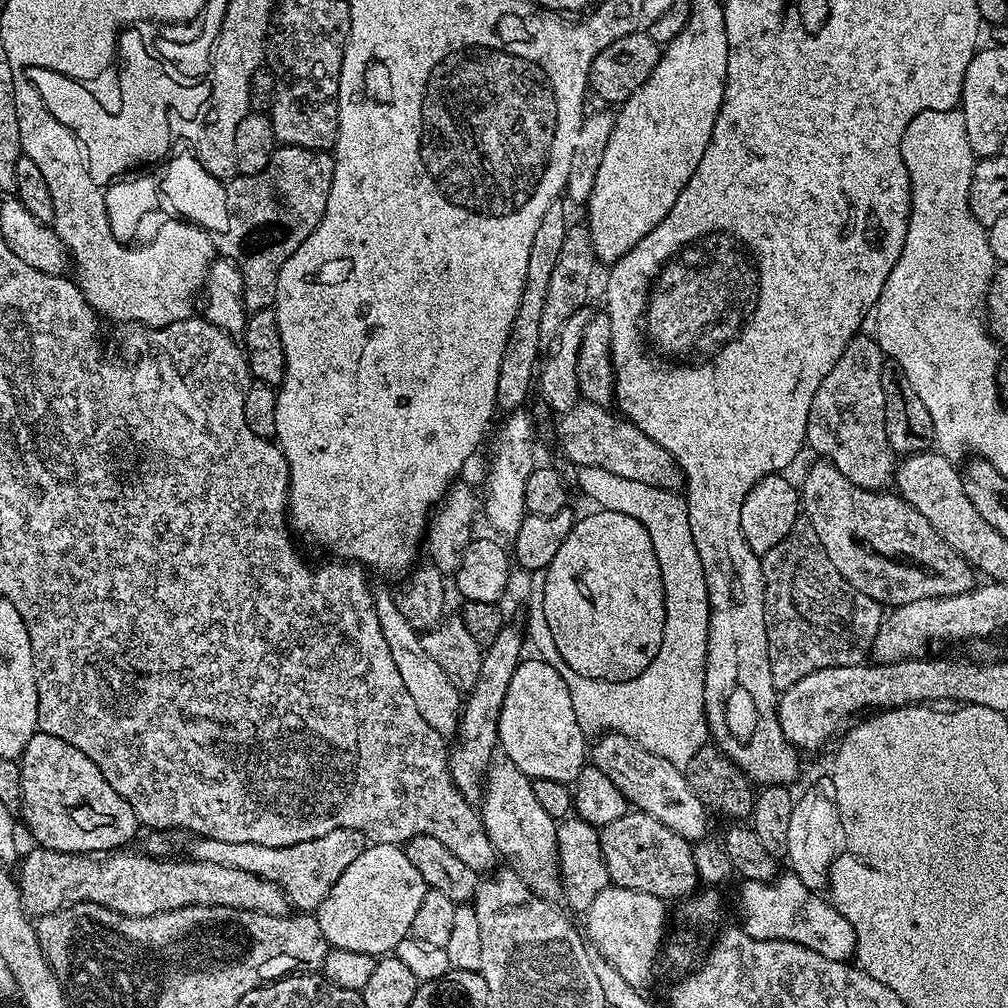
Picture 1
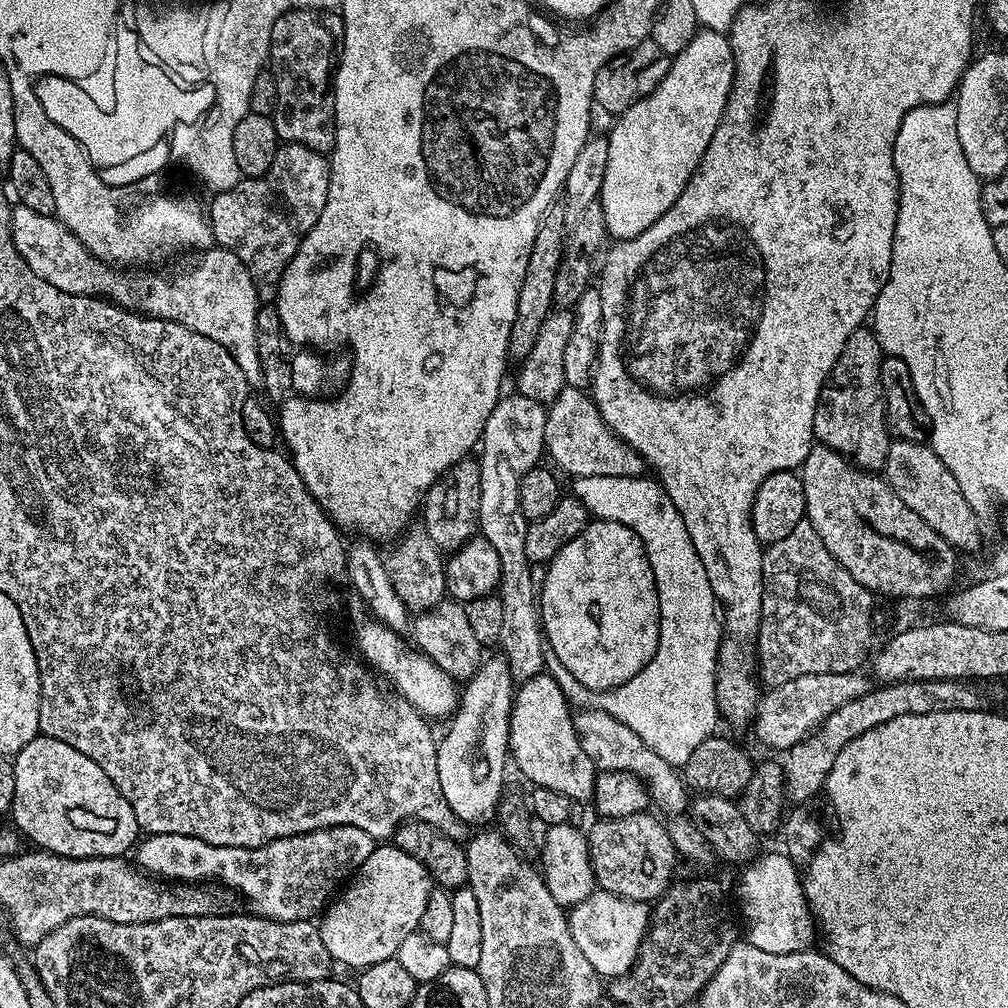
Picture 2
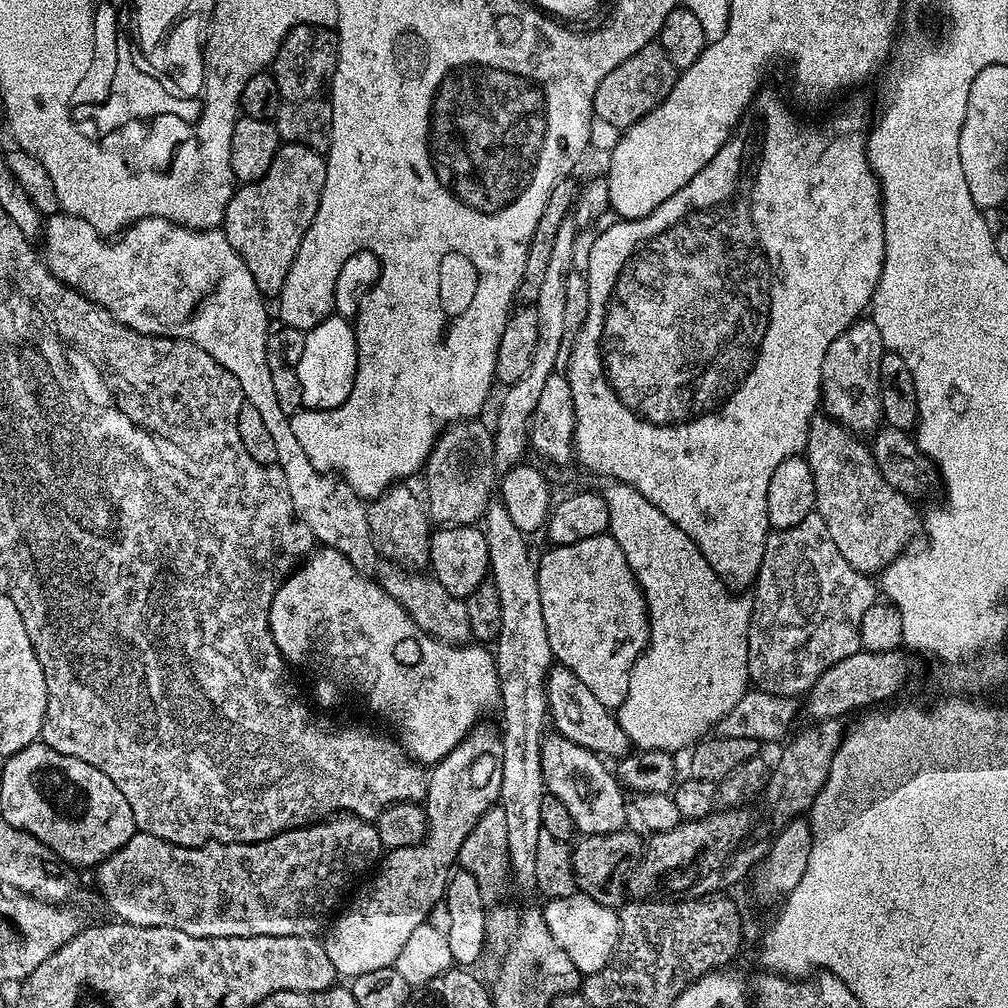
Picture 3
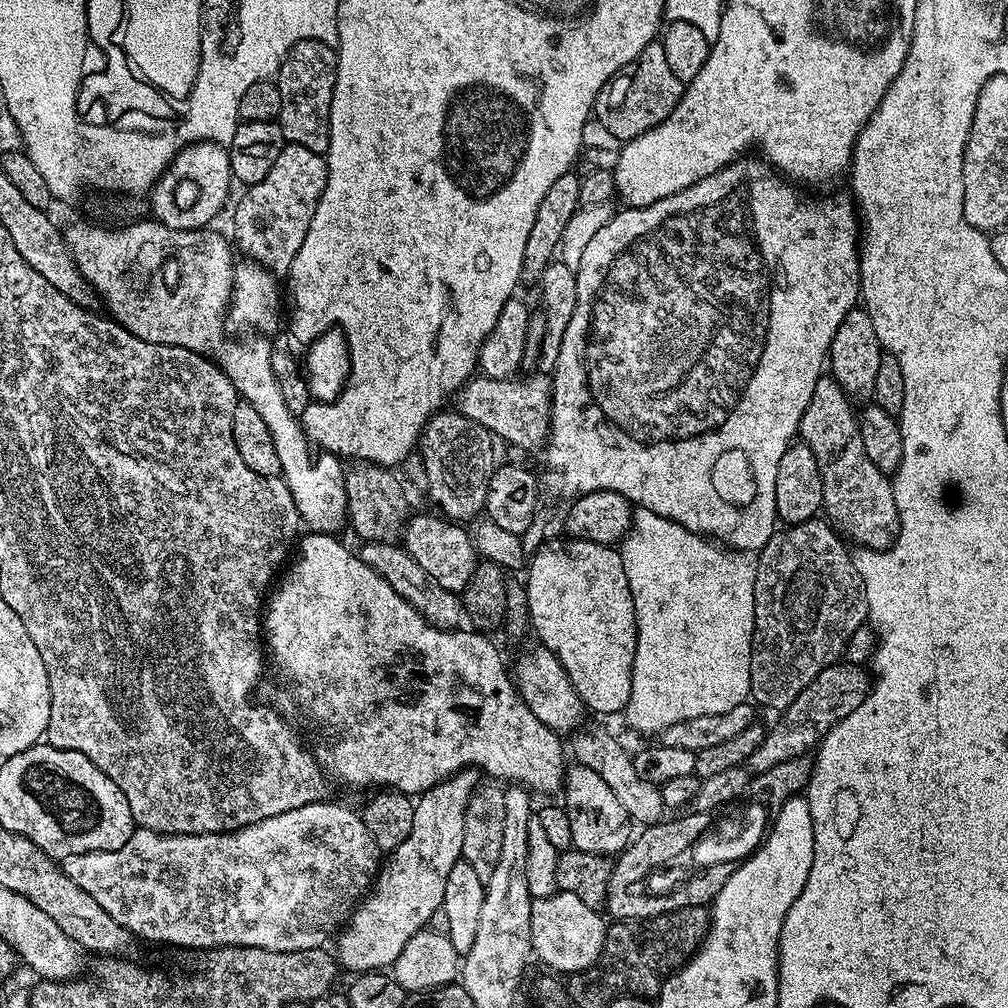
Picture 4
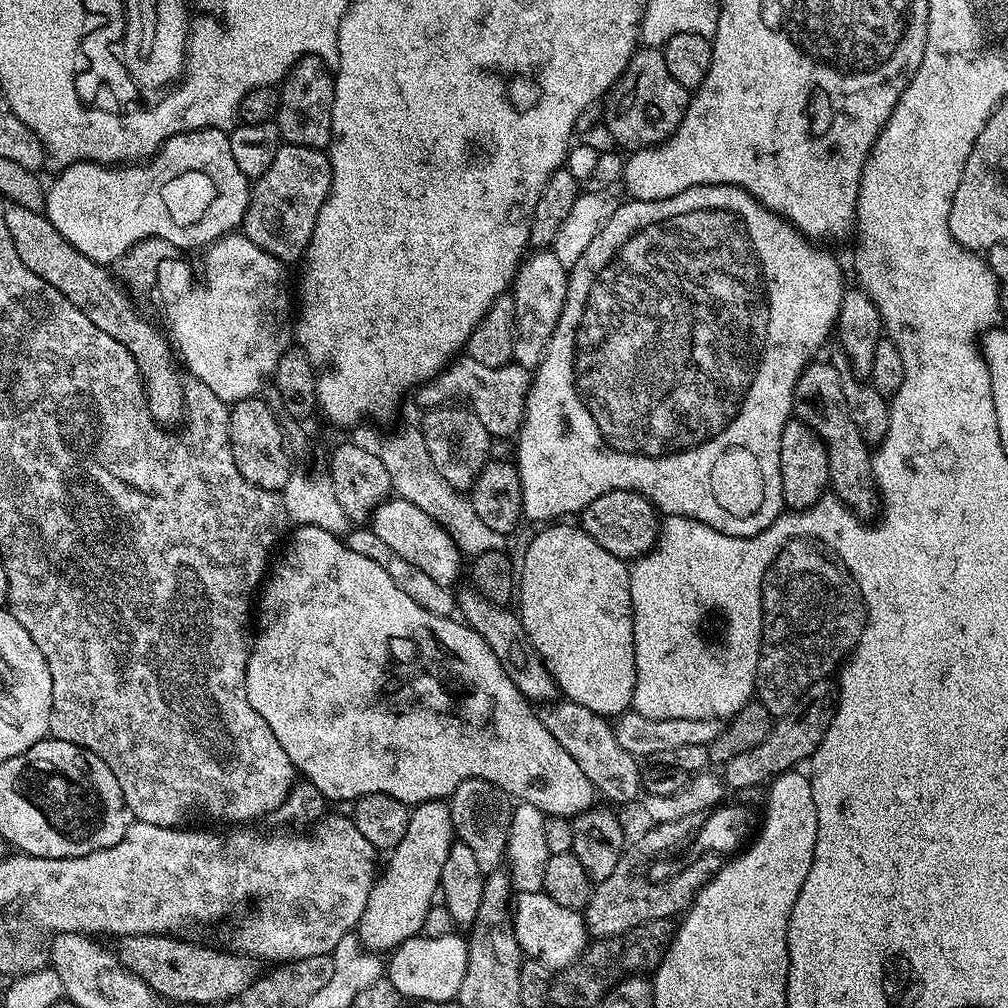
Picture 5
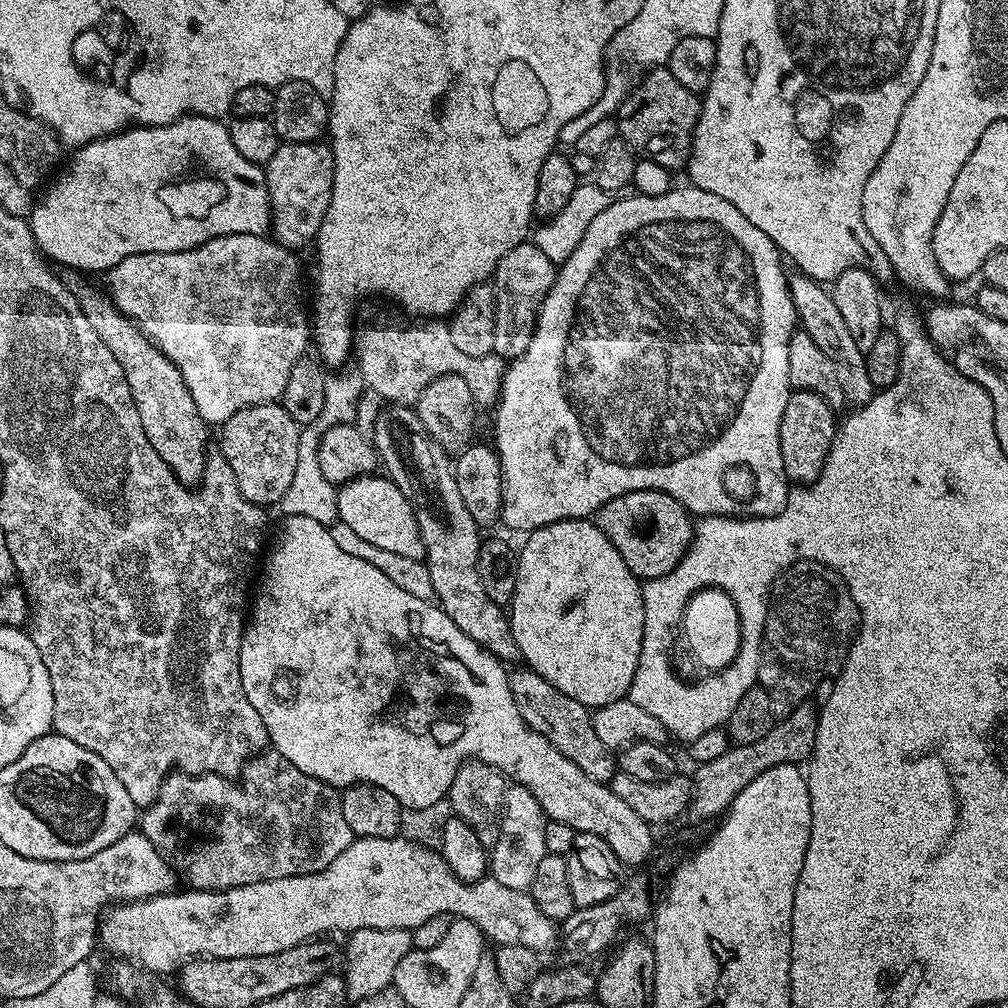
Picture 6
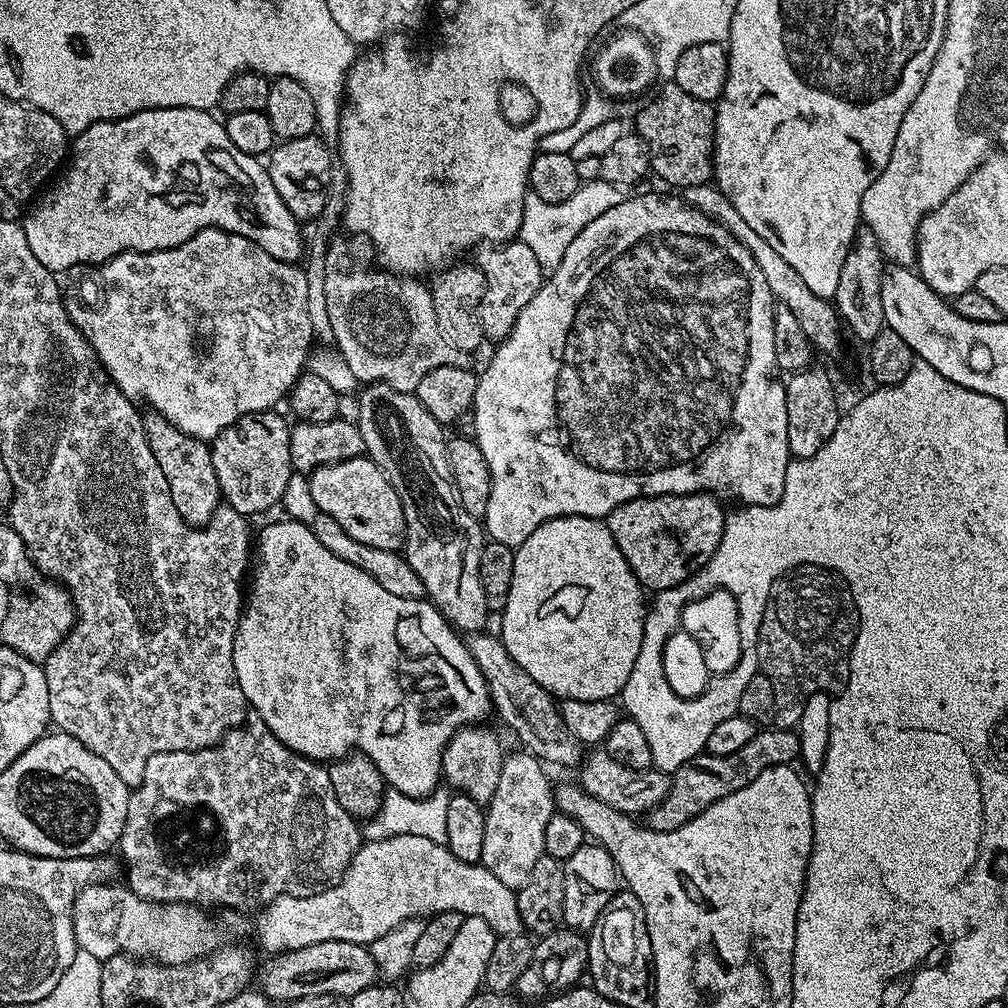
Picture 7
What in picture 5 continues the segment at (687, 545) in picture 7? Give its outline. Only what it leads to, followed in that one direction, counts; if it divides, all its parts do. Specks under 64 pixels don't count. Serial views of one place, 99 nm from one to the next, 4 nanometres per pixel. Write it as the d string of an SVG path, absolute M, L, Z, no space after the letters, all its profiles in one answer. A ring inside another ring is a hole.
M614 490L594 498L594 502L587 504L578 513L578 527L590 534L590 538L594 538L594 542L598 542L602 550L610 550L610 554L614 554L620 560L631 562L649 551L658 528L658 512L639 492Z

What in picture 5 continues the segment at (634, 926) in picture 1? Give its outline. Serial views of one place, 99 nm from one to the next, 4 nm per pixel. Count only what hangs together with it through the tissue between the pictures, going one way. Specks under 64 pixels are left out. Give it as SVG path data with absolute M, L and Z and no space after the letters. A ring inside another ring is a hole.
M543 890L519 893L514 900L510 923L520 943L521 953L527 959L542 962L553 970L570 966L590 943L590 933L584 925L583 915L575 908L567 908L554 902Z

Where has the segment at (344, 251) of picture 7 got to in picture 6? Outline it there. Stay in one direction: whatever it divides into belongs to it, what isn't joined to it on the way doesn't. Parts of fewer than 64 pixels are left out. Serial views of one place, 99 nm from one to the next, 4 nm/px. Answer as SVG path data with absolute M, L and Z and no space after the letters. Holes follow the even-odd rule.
M430 318L412 322L412 325L384 324L372 326L357 333L354 342L354 356L358 358L357 369L363 376L365 387L384 398L387 403L414 406L426 386L446 374L458 374L465 379L466 386L474 396L477 405L493 407L499 400L501 383L507 368L507 361L496 353L472 358L465 354L451 340L449 323Z

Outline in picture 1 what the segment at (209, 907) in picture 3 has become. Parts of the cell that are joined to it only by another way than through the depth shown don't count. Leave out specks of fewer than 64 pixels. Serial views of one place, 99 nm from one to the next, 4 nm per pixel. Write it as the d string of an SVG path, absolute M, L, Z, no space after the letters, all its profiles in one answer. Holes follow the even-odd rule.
M349 828L330 830L330 834L322 834L322 838L314 838L310 842L298 842L289 848L267 848L257 844L227 844L217 840L200 838L195 841L195 859L209 860L219 864L229 864L247 872L253 872L267 880L280 885L288 897L291 907L296 910L315 910L330 894L334 882L342 878L346 866L362 854L366 846L364 836Z

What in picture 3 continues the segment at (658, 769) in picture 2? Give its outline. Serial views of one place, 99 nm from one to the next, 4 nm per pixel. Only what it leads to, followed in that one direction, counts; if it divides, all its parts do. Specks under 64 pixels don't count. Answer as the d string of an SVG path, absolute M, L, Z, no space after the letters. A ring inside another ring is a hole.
M554 666L548 671L548 680L544 684L544 696L548 699L548 715L551 723L556 723L555 731L570 742L596 753L601 758L619 758L627 756L630 741L626 730L622 730L619 719L613 709L602 706L594 693L569 668Z

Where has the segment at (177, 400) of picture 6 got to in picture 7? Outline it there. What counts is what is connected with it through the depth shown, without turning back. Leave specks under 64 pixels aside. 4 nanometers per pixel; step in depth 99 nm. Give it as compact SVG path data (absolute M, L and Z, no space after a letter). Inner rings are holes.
M144 416L144 433L150 442L150 450L158 461L158 467L170 486L170 498L174 498L174 510L193 528L209 524L212 515L222 503L218 474L214 474L214 458L211 447L205 441L188 436L173 426L165 416Z

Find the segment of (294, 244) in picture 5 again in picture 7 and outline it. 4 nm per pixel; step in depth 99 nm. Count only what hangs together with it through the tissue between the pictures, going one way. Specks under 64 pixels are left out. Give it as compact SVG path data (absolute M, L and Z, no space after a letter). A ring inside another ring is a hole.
M313 134L277 143L270 153L272 161L267 161L266 167L274 182L274 190L278 190L278 198L286 202L286 210L290 210L298 221L307 222L315 216L323 217L328 204L328 184L334 171L334 156L328 152L331 152L329 145L319 135Z

